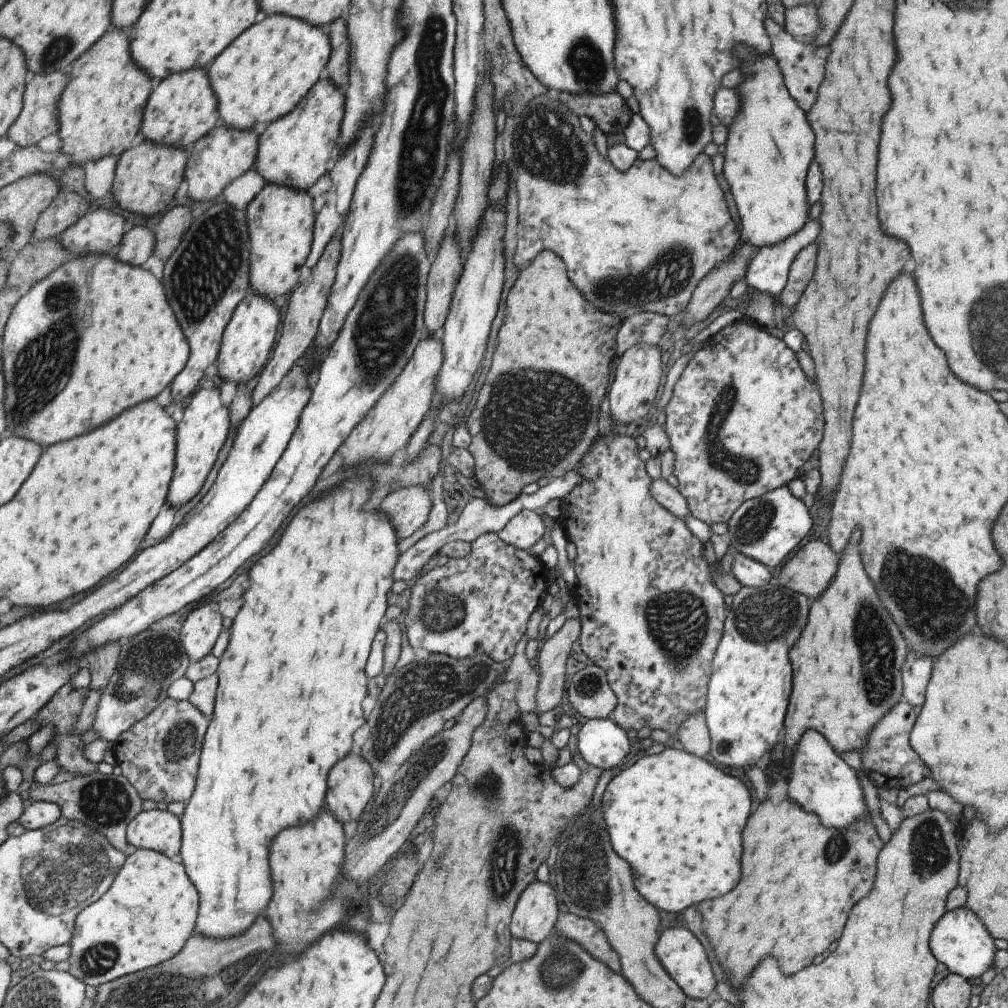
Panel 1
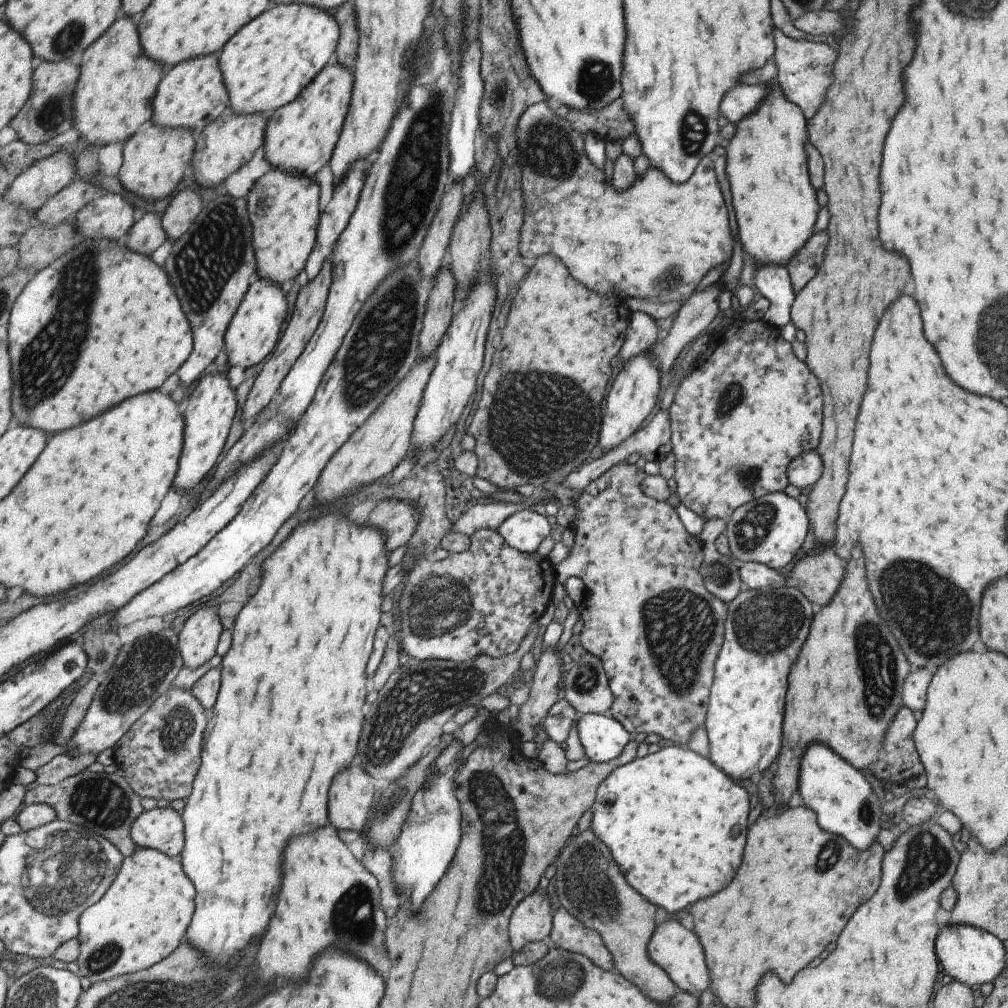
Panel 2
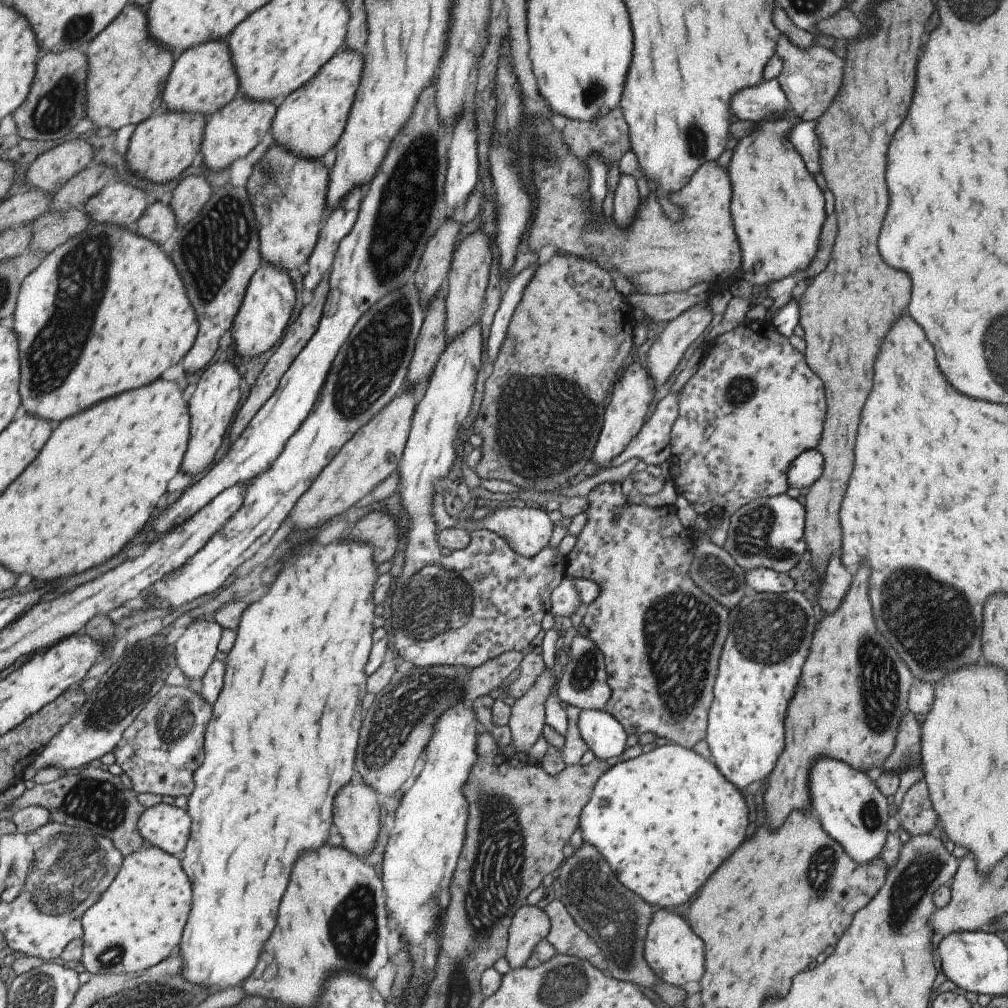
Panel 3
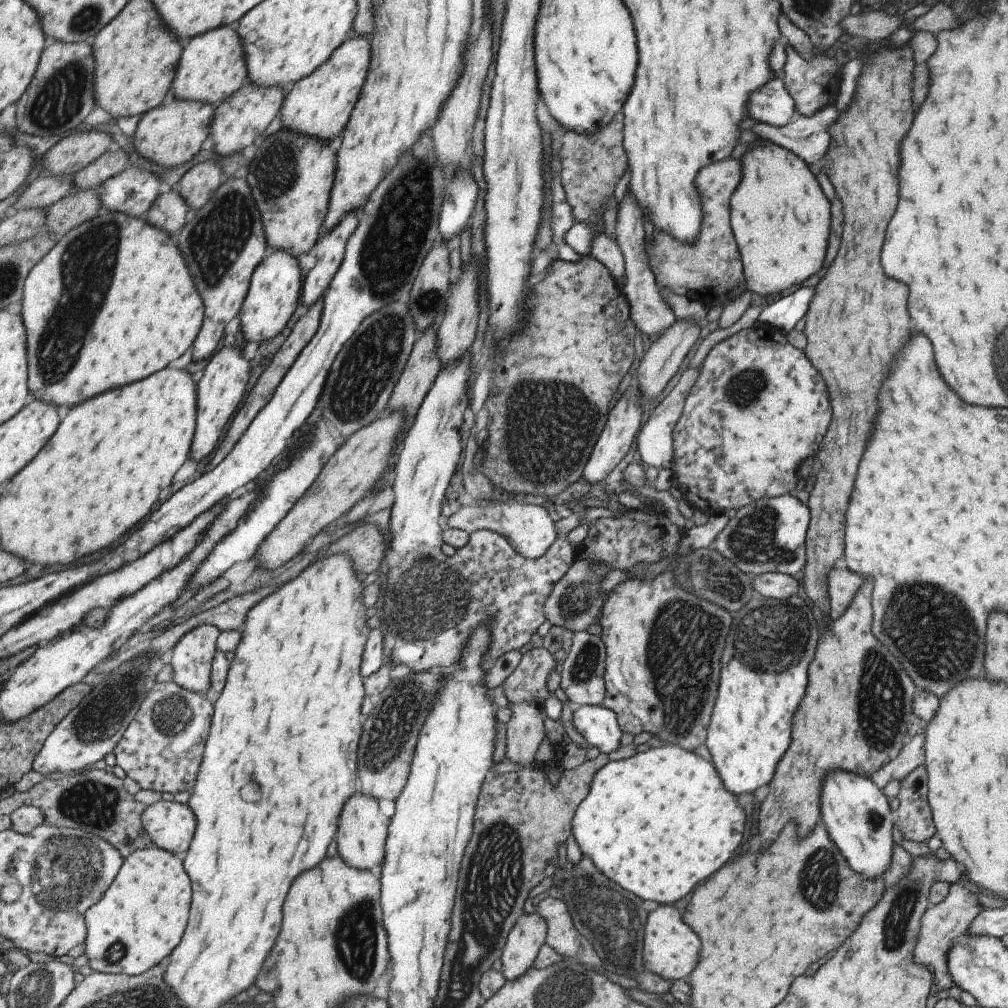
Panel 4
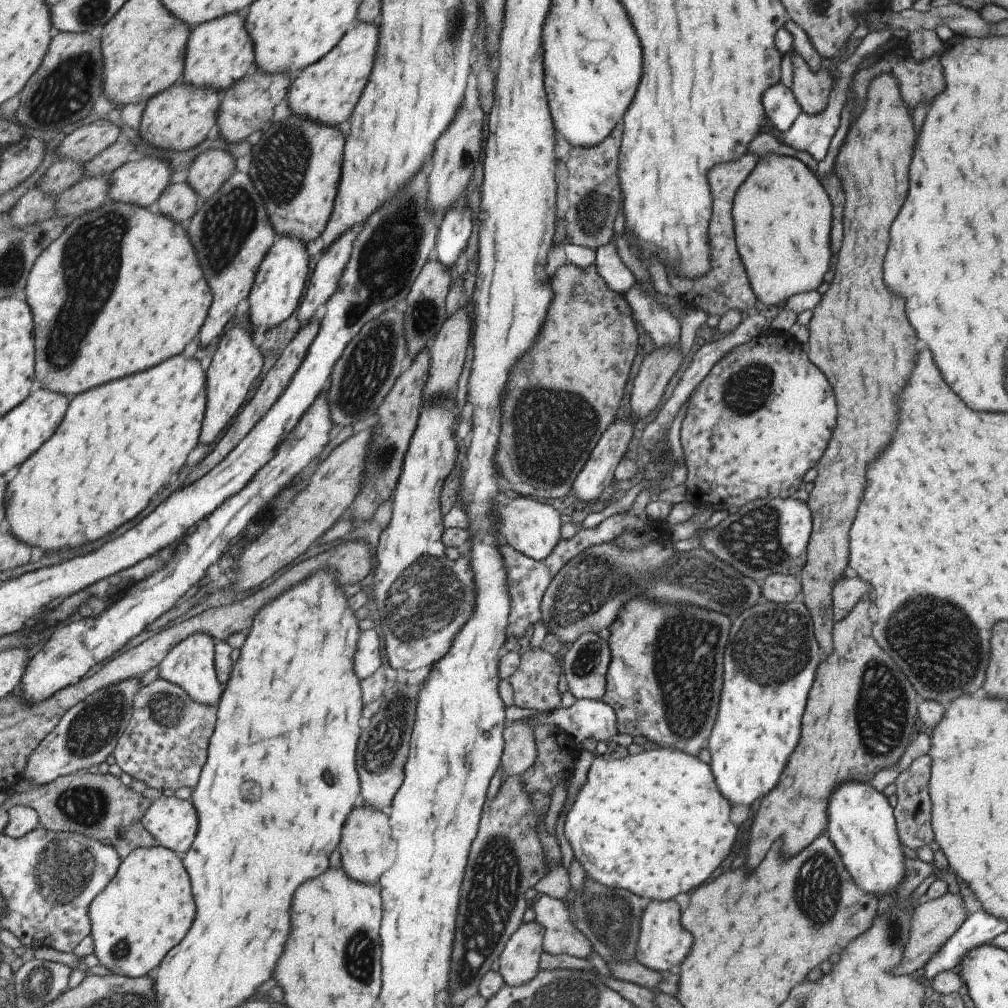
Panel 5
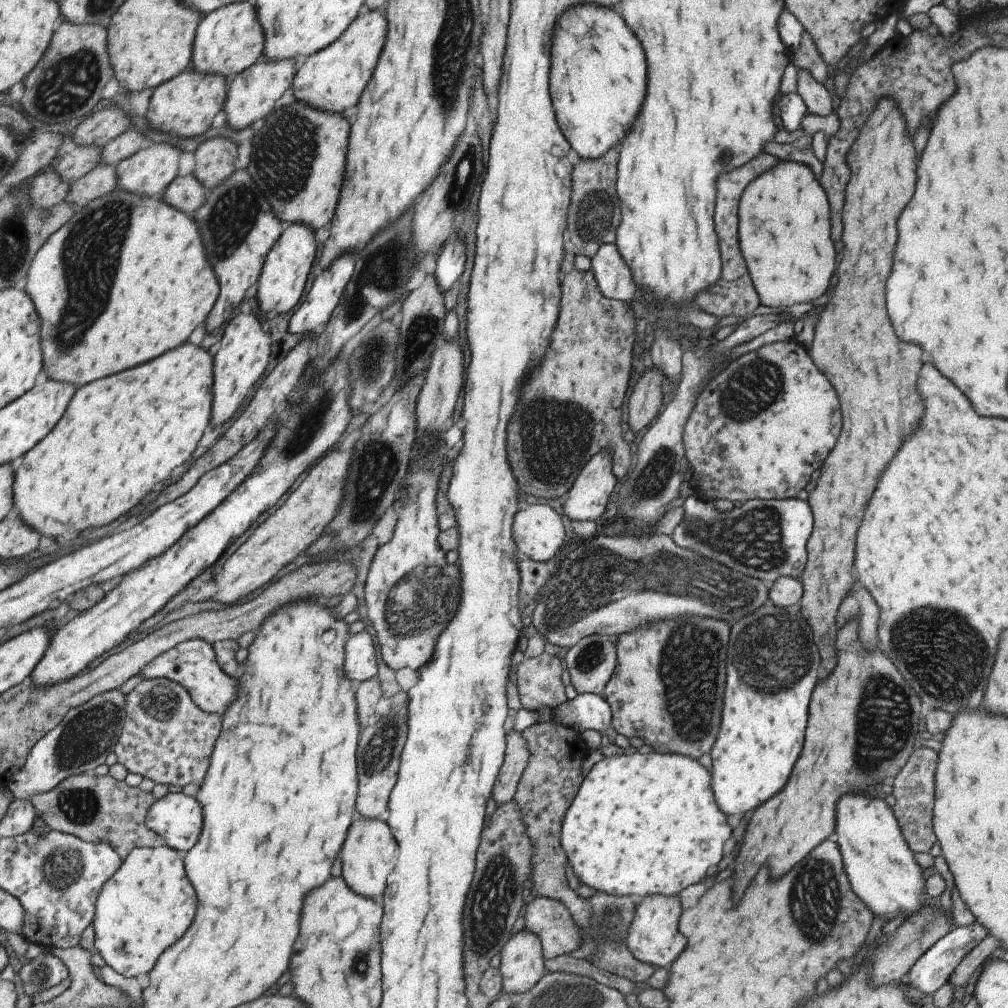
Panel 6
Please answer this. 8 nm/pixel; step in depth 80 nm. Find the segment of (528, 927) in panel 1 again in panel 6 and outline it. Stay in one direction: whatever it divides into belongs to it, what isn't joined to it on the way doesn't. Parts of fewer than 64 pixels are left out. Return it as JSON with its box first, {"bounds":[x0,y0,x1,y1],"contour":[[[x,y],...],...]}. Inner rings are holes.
{"bounds":[498,929,546,993],"contour":[[[527,929],[512,934],[498,958],[501,993],[524,993],[546,972],[539,935]]]}

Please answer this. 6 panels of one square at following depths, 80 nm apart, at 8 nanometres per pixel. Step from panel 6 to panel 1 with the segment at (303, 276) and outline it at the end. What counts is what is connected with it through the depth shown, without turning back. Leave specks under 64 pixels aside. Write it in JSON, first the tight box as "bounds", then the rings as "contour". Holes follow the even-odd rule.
{"bounds":[217,287,281,385],"contour":[[[251,287],[224,332],[217,362],[220,378],[226,383],[233,381],[238,385],[259,376],[271,356],[271,350],[275,348],[279,324],[281,318],[274,301],[257,295]]]}

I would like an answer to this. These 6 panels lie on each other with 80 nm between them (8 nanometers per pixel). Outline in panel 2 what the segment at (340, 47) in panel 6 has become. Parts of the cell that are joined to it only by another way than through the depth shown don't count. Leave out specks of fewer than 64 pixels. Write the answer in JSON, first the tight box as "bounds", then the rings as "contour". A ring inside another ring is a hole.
{"bounds":[264,59,354,177],"contour":[[[334,59],[297,100],[273,114],[268,120],[264,142],[264,157],[271,166],[291,175],[314,177],[327,164],[331,164],[334,150],[346,126],[353,88],[354,73]]]}

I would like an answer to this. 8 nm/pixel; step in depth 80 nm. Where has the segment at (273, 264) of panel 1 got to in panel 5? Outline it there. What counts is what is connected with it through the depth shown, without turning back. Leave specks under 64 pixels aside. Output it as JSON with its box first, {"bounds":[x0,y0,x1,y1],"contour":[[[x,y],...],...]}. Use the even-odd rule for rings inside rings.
{"bounds":[248,115,345,245],"contour":[[[289,115],[279,123],[269,122],[262,131],[258,143],[251,148],[251,163],[248,171],[254,180],[259,194],[263,197],[267,212],[279,237],[294,237],[306,245],[322,236],[337,198],[337,188],[341,182],[341,166],[343,166],[343,148],[345,136],[336,127],[321,126],[320,123]]]}

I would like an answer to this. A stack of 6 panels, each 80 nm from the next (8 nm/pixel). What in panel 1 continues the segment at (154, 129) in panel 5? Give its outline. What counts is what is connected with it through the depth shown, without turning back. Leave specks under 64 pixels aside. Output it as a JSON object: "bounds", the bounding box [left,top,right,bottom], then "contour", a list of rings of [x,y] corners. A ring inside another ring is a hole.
{"bounds":[112,141,190,216],"contour":[[[143,141],[137,148],[125,152],[118,160],[112,196],[120,210],[137,216],[157,216],[169,211],[175,204],[177,190],[186,178],[190,150]]]}

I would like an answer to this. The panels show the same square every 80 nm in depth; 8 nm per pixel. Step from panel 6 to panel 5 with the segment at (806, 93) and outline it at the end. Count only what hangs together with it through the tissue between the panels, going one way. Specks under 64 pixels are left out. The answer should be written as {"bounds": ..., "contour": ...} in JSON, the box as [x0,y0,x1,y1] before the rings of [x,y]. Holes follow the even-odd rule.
{"bounds":[789,50,834,115],"contour":[[[794,50],[791,53],[791,86],[789,90],[805,115],[821,112],[828,101],[834,81],[827,69],[812,71]]]}

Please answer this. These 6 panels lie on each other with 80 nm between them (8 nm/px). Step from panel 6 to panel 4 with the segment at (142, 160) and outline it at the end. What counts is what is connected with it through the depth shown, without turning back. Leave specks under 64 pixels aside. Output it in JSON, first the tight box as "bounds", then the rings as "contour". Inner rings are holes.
{"bounds":[99,166,165,218],"contour":[[[133,166],[103,182],[99,190],[102,206],[135,218],[147,217],[155,200],[165,191],[157,175]]]}

